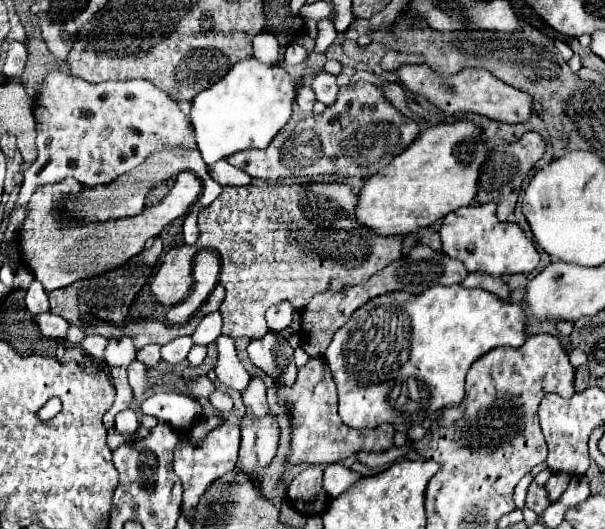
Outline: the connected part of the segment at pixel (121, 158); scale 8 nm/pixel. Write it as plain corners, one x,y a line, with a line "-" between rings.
50,72
42,84
42,94
34,104
34,120
36,120
36,144
38,158
24,172
24,182
20,188
20,196
16,206
22,206
30,200
36,186
40,184
56,184
66,180
68,176
76,178
84,186
100,186
110,184
118,176
140,166
150,154
184,148
194,150
194,128
190,126
188,116
178,108
178,102
168,94
158,90
148,80
110,80
100,84
88,84
76,76
66,76
62,72

